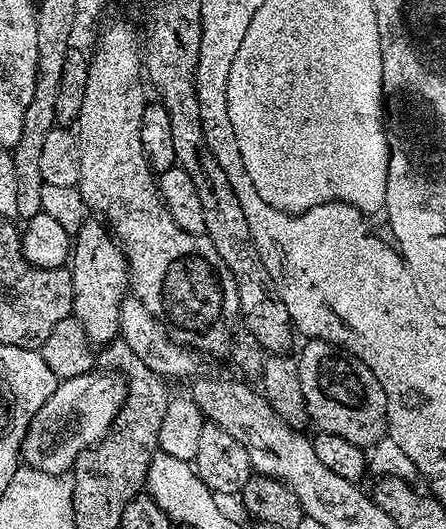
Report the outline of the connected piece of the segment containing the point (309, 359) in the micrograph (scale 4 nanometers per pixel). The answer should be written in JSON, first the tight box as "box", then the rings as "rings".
{"box":[297,341,387,447],"rings":[[[327,341],[305,342],[302,354],[297,354],[300,387],[304,387],[304,403],[315,430],[341,435],[348,443],[371,447],[387,436],[386,396],[380,379],[364,362],[345,349]]]}

